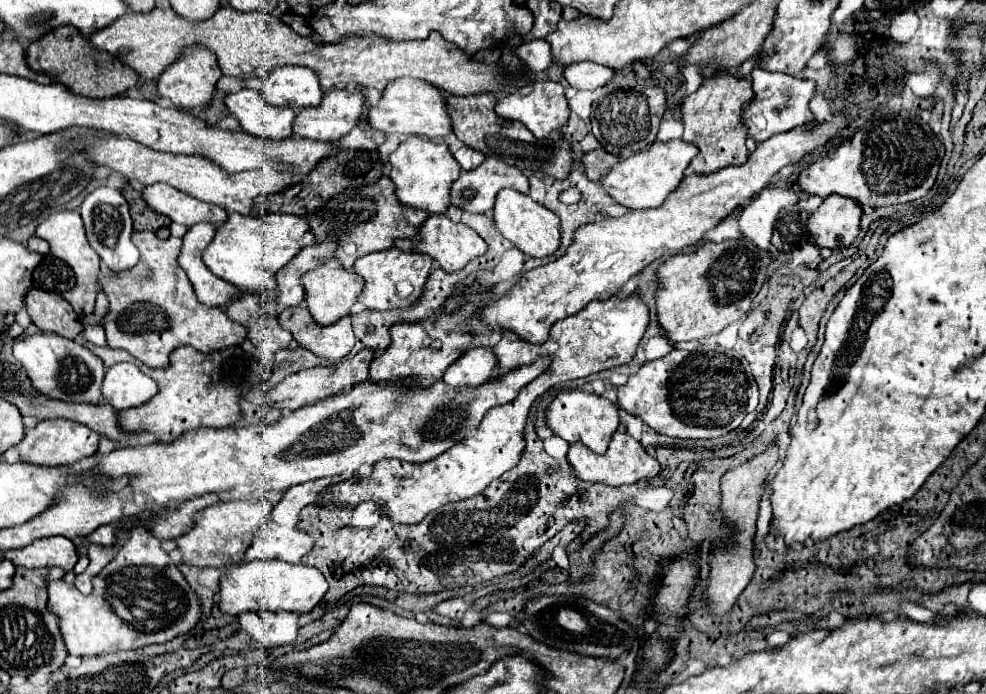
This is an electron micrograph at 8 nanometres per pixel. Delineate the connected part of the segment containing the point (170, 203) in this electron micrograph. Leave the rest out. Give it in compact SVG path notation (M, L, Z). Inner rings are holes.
M166 182L146 186L142 196L152 210L156 210L156 212L168 216L172 222L178 222L184 226L194 226L198 222L220 224L228 218L224 208L220 208L216 204L200 202L200 200L176 190L174 186L166 184Z

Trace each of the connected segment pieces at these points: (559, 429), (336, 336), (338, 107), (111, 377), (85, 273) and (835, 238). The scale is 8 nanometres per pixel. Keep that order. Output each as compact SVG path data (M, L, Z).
M566 390L560 392L554 402L548 406L548 426L558 434L560 438L572 442L582 442L586 444L592 452L604 454L614 432L618 430L620 424L620 410L614 402L610 402L604 396L598 396L594 392L586 390Z
M296 306L296 308L284 308L278 314L278 322L282 328L290 330L294 340L302 348L330 362L342 360L354 346L354 332L350 326L350 316L342 318L340 322L332 326L320 326L314 322L308 308Z
M360 90L328 92L320 106L304 108L296 116L296 124L292 128L294 136L318 142L336 142L360 122L364 102L366 98Z
M122 362L108 368L102 384L102 394L108 404L116 410L140 406L156 396L160 390L158 382L144 374L136 364Z
M56 212L50 214L38 228L36 228L36 236L40 236L42 240L46 240L50 244L50 250L54 256L58 256L60 260L66 260L70 264L70 268L74 270L76 276L76 286L70 288L68 292L64 292L62 296L72 304L72 308L76 310L76 314L88 316L94 312L94 304L96 304L96 272L100 270L100 256L96 256L96 252L92 252L86 234L84 234L84 224L80 220L78 212Z
M832 194L808 220L812 242L830 250L850 246L860 232L860 218L862 206L856 200Z

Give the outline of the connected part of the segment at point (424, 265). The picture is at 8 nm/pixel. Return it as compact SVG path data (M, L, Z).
M388 248L358 258L354 262L354 270L366 282L364 292L360 294L360 302L370 310L392 310L392 308L410 306L422 294L430 266L432 266L432 258L428 254L402 252L398 248Z

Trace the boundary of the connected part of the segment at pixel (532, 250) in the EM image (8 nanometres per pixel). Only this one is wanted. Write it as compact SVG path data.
M500 190L494 204L494 222L496 228L516 248L520 248L524 254L532 258L552 256L560 248L560 218L552 210L534 202L528 194L520 194L514 190Z

